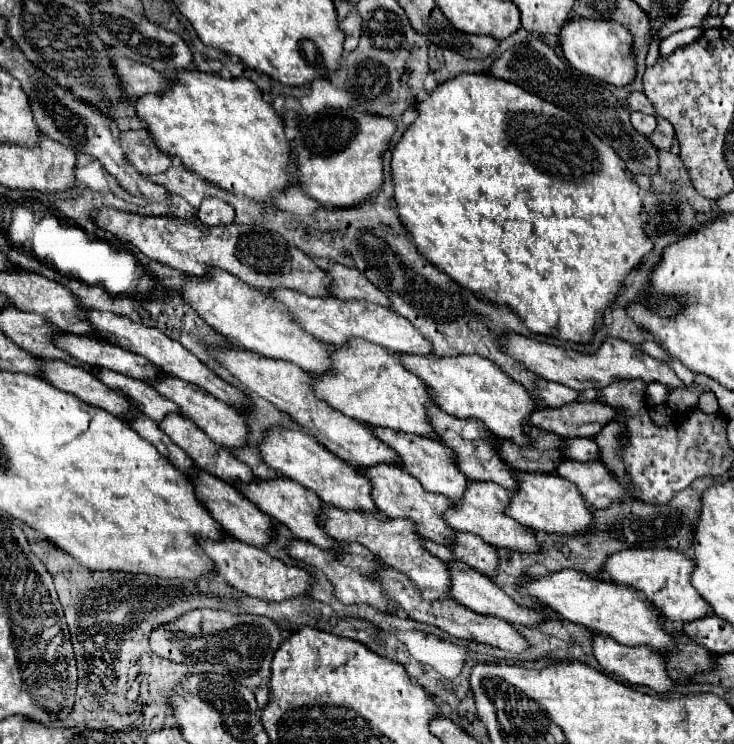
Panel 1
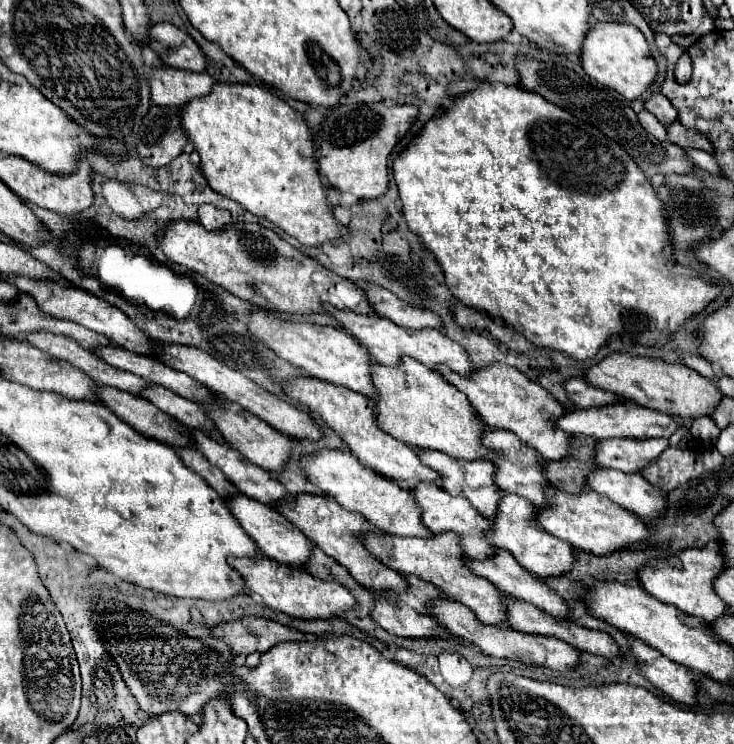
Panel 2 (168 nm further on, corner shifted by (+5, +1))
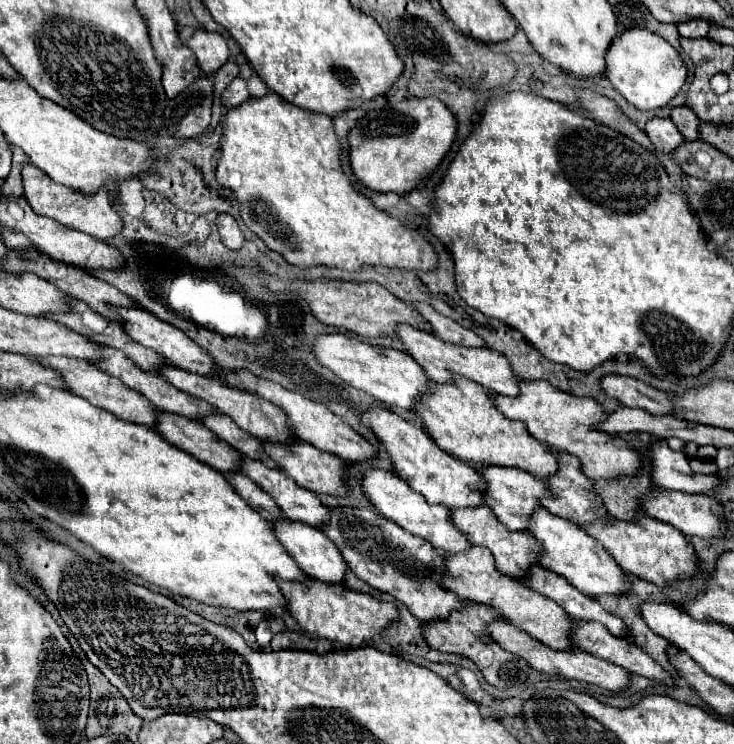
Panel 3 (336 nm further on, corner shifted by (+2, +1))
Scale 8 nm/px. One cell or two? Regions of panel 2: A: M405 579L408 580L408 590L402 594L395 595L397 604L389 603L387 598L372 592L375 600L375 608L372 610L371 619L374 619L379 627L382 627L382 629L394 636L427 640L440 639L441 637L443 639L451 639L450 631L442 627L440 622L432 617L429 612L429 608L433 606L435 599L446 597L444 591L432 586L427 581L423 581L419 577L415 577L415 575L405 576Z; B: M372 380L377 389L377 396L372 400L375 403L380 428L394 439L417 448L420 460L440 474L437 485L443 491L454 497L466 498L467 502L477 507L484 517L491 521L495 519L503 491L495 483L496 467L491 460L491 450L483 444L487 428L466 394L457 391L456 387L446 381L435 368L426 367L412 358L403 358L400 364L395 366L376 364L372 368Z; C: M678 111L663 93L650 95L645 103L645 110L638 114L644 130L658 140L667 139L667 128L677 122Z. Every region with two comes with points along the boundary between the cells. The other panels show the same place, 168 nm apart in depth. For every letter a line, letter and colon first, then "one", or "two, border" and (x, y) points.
A: one
B: two, border (418, 451), (420, 449), (440, 450), (469, 460), (484, 457), (490, 458)
C: two, border (644, 110), (649, 110), (666, 128)

